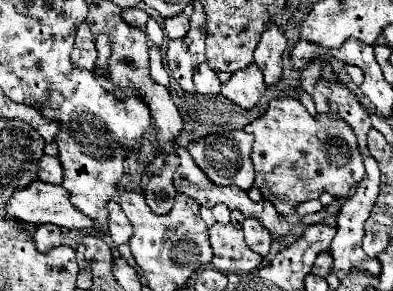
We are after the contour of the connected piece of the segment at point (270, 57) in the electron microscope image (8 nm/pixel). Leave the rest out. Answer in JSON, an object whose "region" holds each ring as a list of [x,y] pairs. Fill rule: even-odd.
{"region":[[[271,16],[269,24],[267,24],[259,44],[257,44],[257,50],[255,50],[255,64],[261,68],[265,82],[269,86],[281,78],[281,68],[283,68],[281,56],[283,56],[285,48],[287,48],[285,30],[281,30],[277,26],[275,18]]]}

